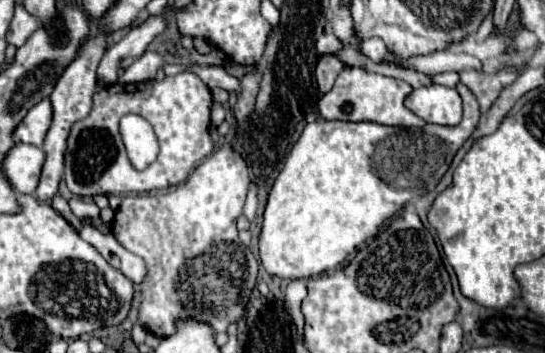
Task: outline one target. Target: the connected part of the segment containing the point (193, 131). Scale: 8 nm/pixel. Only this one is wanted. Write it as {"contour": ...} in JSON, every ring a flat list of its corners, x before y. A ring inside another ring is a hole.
{"contour":[[192,72,166,76,162,82,148,80,140,84,100,86,94,94,94,106,90,114,78,120,68,134,64,154,64,180,68,190,76,196,132,194,180,184,188,178,192,168,214,150,208,134,210,108,210,90],[130,112,146,118,160,138,160,154,144,172,138,172,130,166,118,132,118,120]]}

